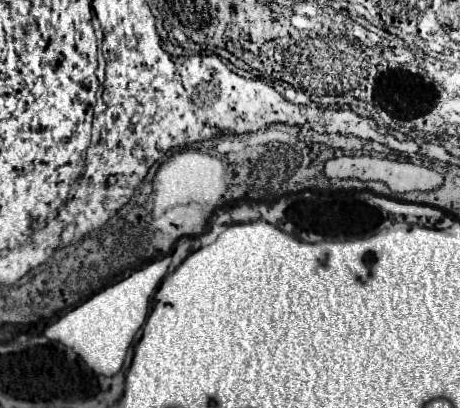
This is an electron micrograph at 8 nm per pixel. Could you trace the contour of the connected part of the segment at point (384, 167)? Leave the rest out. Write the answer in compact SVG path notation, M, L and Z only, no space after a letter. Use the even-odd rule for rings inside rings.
M337 157L329 159L323 169L325 177L329 179L359 179L359 181L381 181L395 193L409 193L409 191L435 191L443 185L443 175L435 169L427 169L423 165L413 165L409 161L391 161L379 157Z

